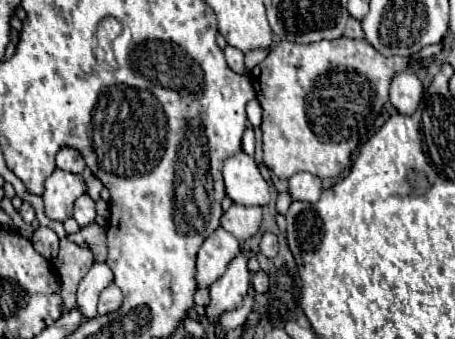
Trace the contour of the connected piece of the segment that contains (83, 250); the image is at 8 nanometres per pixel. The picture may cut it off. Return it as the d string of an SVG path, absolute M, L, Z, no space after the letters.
M59 221L49 223L57 235L61 235L61 251L59 251L59 281L61 281L61 295L65 299L65 311L75 305L75 291L79 281L85 277L89 267L95 263L93 251L83 245L75 245L65 239L63 225Z

